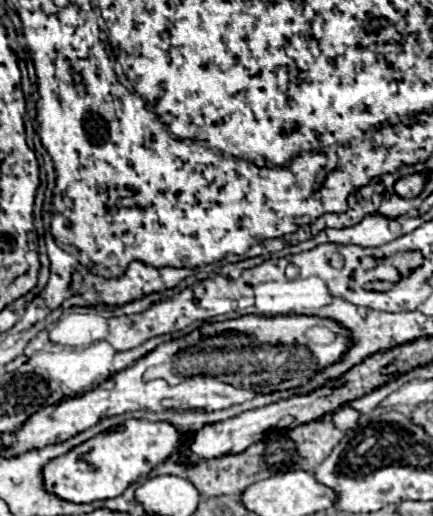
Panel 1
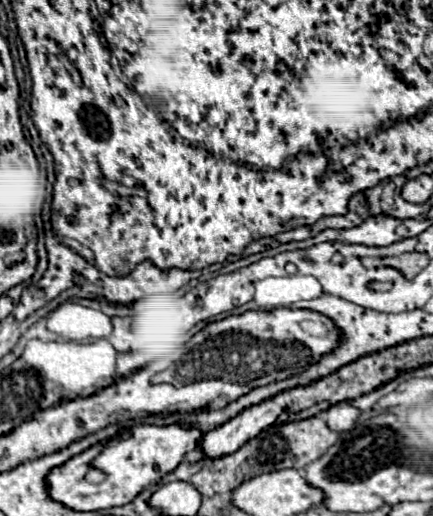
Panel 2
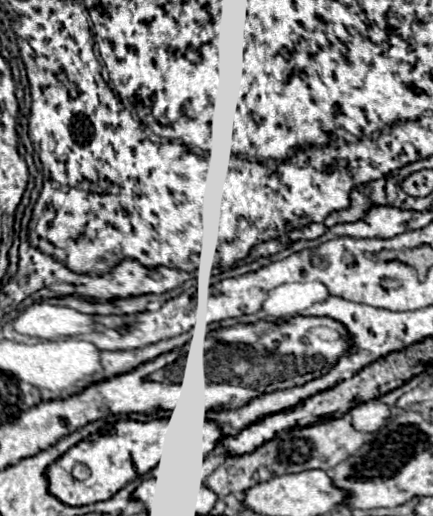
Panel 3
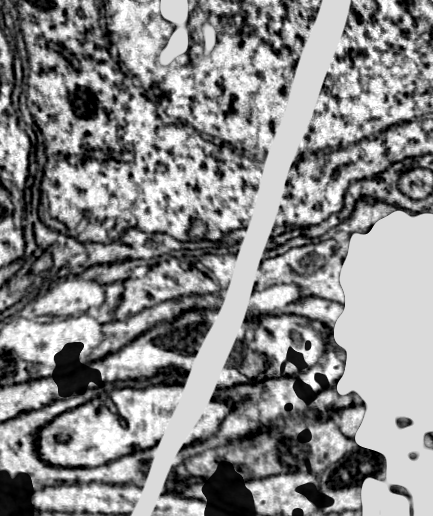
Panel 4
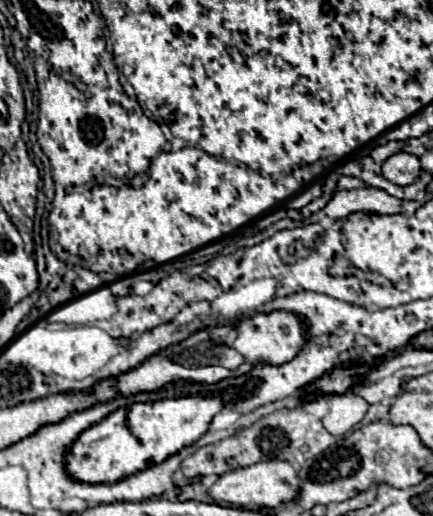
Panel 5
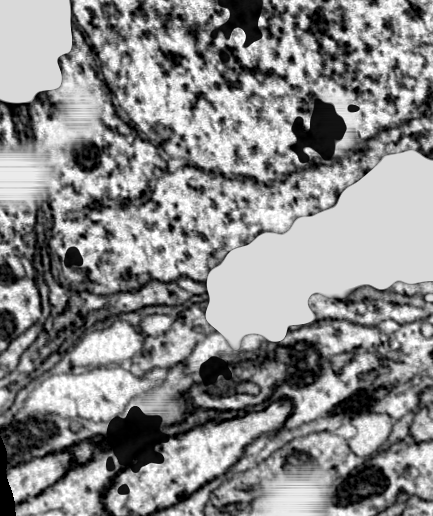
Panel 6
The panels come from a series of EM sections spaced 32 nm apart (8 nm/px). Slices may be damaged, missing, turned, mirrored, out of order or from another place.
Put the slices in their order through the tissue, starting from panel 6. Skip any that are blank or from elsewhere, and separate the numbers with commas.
6, 5, 4, 3, 2, 1

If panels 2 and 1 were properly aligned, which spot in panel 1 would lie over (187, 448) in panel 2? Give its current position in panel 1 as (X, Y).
(182, 444)

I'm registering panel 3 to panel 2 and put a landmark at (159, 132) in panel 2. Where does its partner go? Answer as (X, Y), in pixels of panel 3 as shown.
(134, 133)

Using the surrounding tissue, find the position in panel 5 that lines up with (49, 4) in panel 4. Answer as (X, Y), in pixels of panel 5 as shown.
(57, 32)

